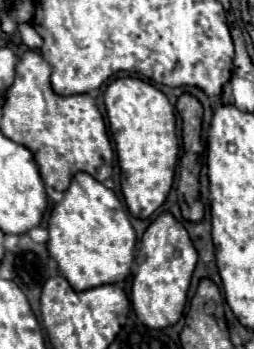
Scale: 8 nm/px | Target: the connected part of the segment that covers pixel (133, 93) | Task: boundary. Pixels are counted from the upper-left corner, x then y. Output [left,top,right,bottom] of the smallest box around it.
[104,77,178,219]

